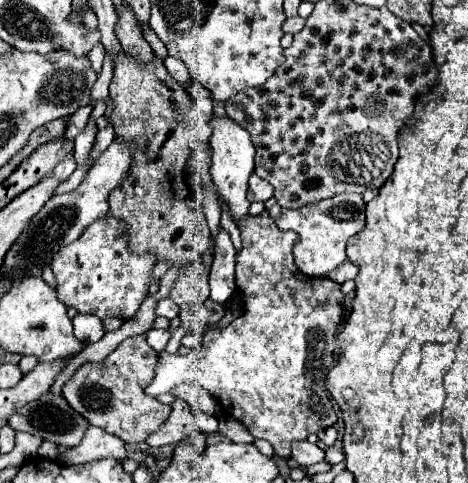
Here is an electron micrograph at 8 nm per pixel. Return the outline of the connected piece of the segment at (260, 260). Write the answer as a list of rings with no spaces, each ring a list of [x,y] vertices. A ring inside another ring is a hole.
[[[262,212],[260,216],[246,216],[240,220],[238,228],[242,234],[242,250],[236,258],[236,284],[244,306],[242,314],[222,330],[208,330],[204,334],[204,342],[190,354],[185,354],[184,366],[176,356],[176,366],[168,364],[168,376],[164,376],[162,352],[158,374],[150,384],[150,396],[166,394],[180,382],[206,388],[218,400],[226,416],[242,422],[254,438],[268,440],[274,446],[276,456],[290,458],[290,444],[294,440],[306,440],[310,434],[334,426],[338,420],[332,396],[324,388],[324,382],[328,376],[326,370],[336,366],[336,338],[344,314],[344,294],[340,292],[340,284],[334,284],[328,278],[296,278],[298,268],[292,256],[296,234],[278,230],[268,212]]]

